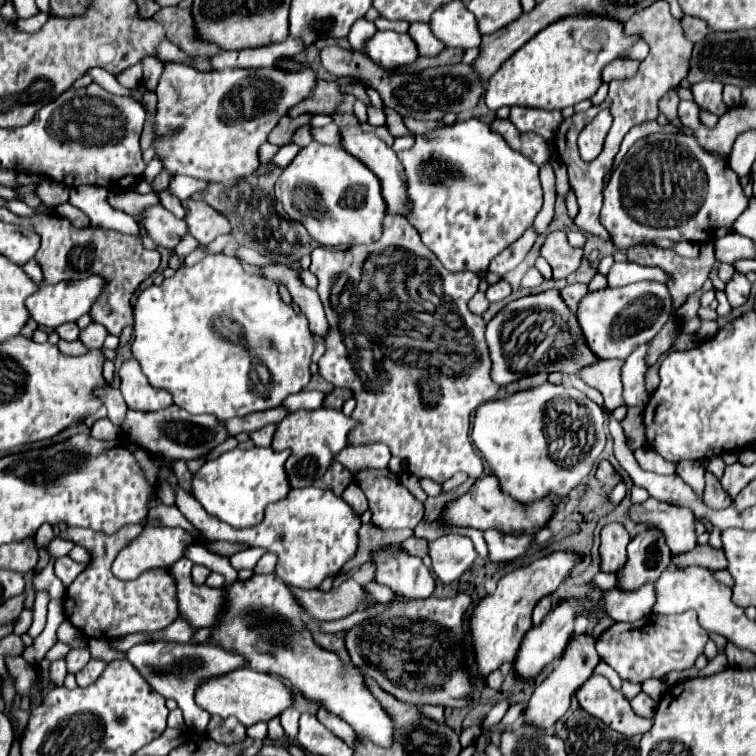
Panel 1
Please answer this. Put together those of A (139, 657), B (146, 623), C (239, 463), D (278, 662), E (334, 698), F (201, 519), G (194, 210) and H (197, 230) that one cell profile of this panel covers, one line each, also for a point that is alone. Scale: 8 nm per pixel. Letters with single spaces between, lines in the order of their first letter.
A
B
C
D E
F
G H

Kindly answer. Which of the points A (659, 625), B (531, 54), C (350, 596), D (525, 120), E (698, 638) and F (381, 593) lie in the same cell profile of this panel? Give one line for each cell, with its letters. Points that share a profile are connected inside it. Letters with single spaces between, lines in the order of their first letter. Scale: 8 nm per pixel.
A E
B
C
D
F

